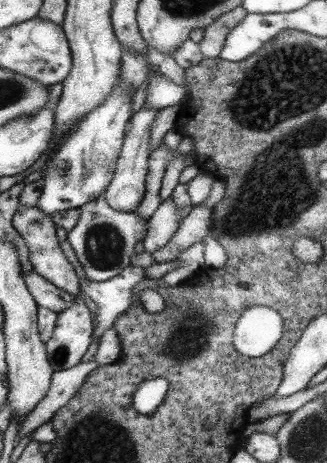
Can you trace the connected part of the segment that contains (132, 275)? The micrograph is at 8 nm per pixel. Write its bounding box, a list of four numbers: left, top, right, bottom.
[79,265,141,341]

